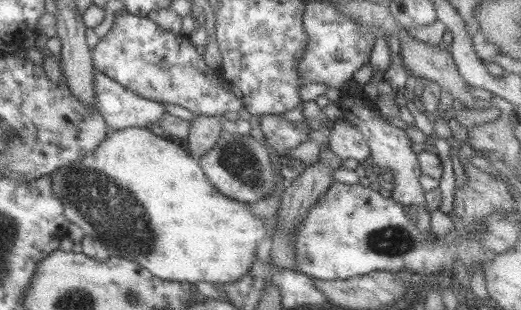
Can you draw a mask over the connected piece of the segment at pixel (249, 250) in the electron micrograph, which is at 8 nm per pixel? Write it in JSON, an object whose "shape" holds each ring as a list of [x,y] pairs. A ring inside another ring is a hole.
{"shape":[[[148,128],[110,130],[105,141],[83,160],[57,170],[53,191],[65,203],[69,219],[67,236],[72,243],[88,234],[102,241],[113,257],[140,263],[161,279],[169,281],[235,282],[251,272],[257,247],[269,231],[263,219],[251,213],[249,204],[223,195],[205,173],[201,160],[172,137],[159,137]]]}

